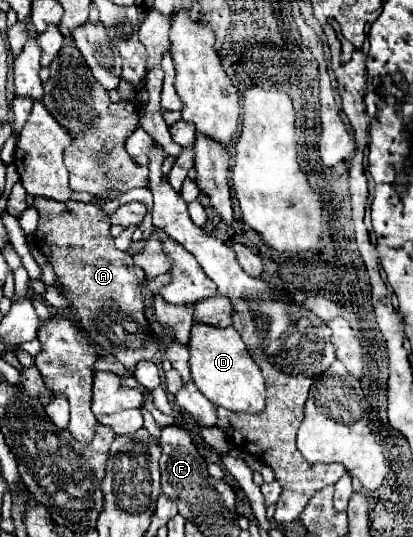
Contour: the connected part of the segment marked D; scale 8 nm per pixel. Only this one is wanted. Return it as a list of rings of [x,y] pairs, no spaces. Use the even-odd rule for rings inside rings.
[[[195,323],[191,329],[189,341],[191,353],[191,379],[197,389],[217,407],[235,411],[235,413],[261,413],[265,407],[265,381],[245,349],[241,335],[233,327],[209,327]]]

